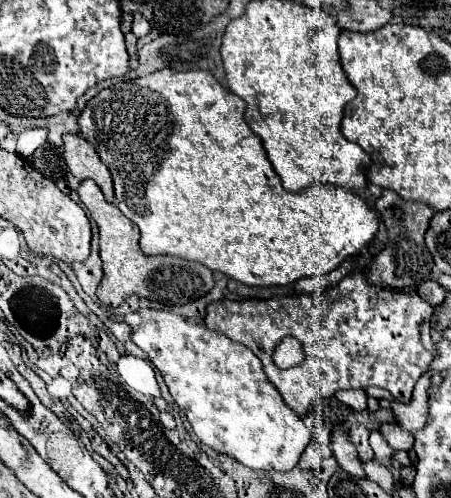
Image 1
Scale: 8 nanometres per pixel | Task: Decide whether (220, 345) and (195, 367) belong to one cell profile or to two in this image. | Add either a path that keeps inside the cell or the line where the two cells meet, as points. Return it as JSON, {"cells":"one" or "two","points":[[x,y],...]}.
{"cells":"one","points":[[209,359]]}

